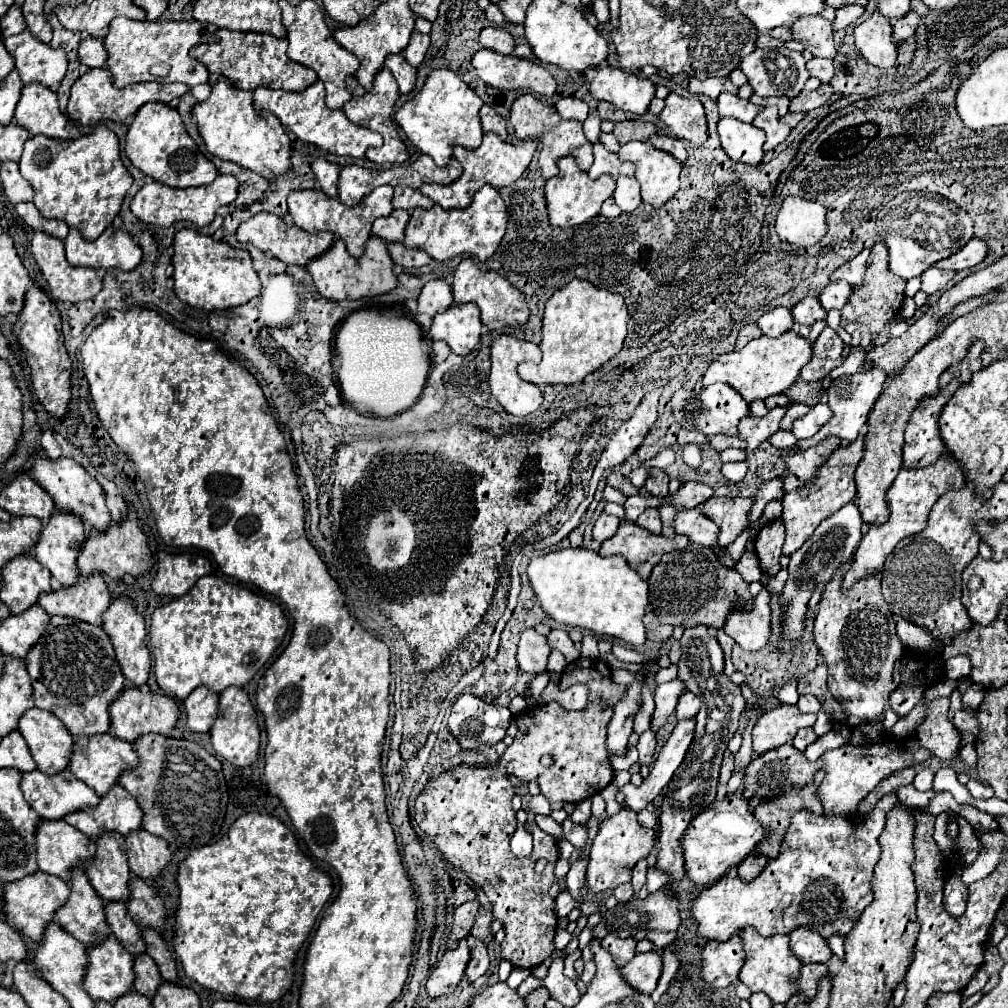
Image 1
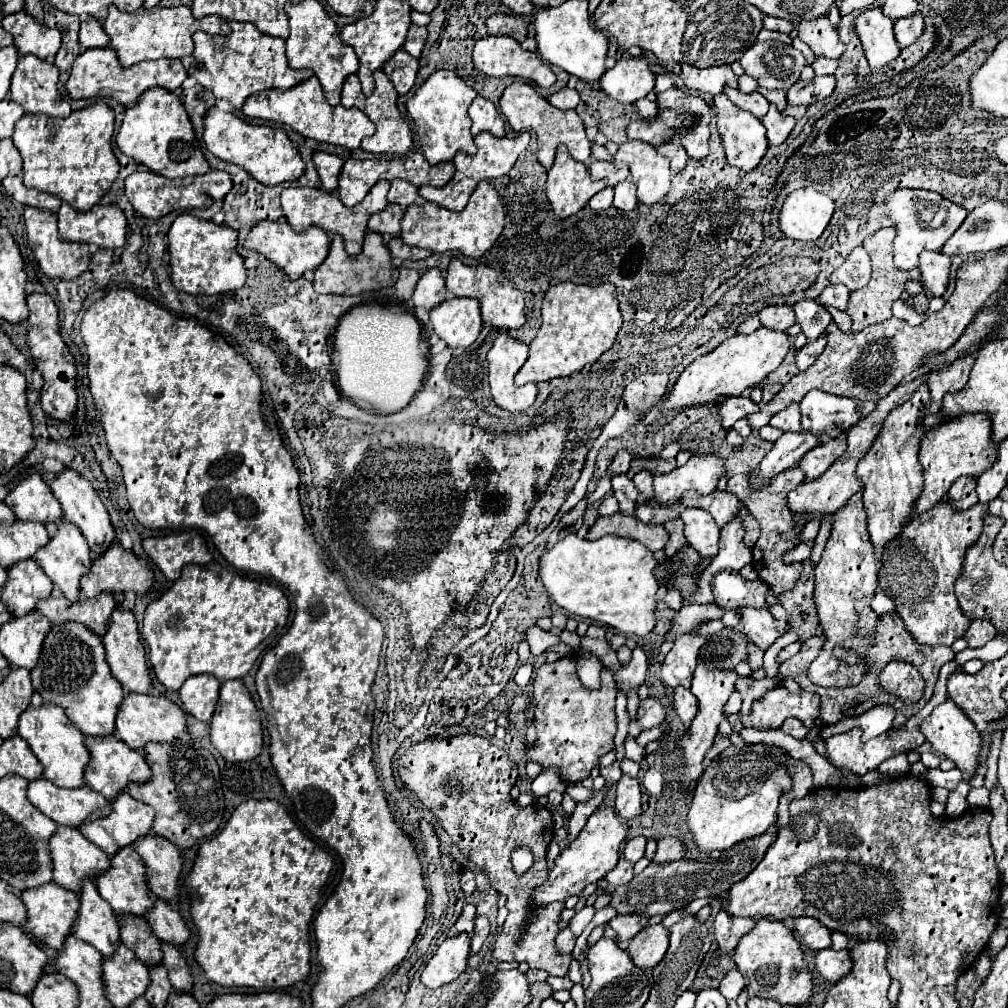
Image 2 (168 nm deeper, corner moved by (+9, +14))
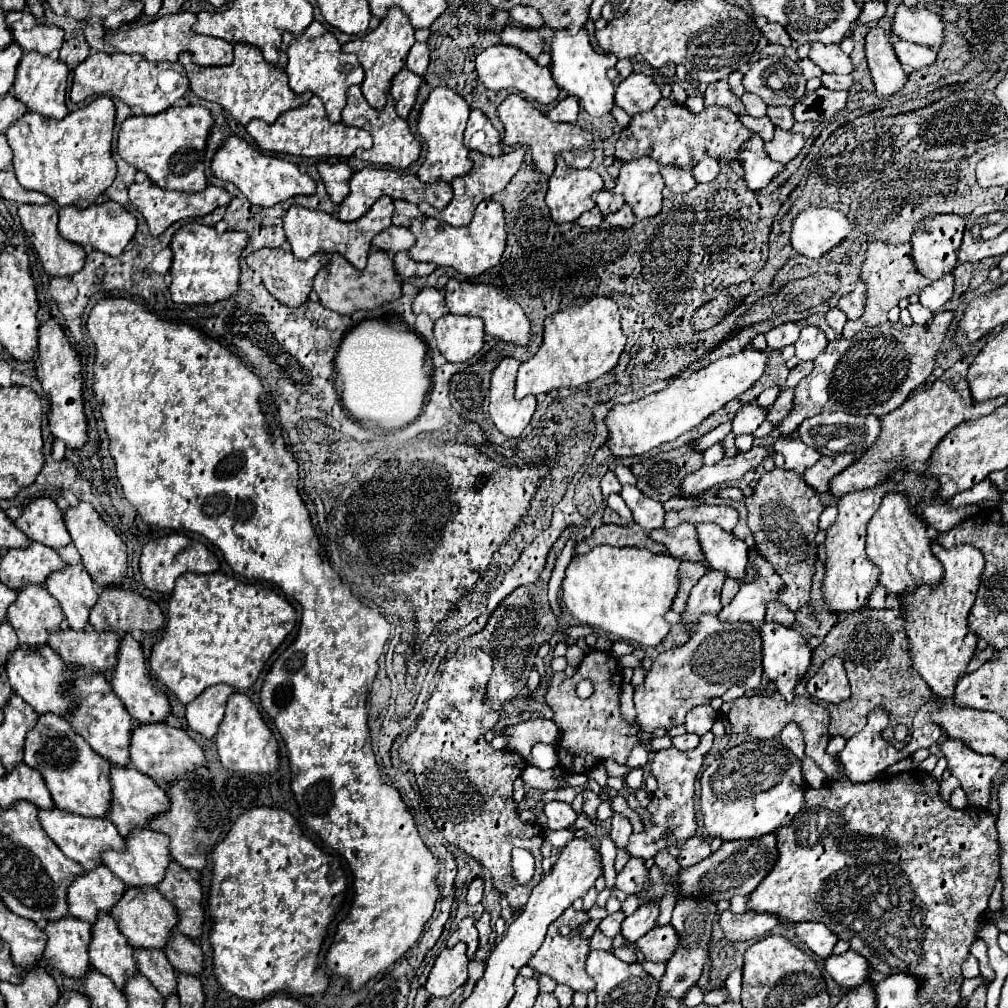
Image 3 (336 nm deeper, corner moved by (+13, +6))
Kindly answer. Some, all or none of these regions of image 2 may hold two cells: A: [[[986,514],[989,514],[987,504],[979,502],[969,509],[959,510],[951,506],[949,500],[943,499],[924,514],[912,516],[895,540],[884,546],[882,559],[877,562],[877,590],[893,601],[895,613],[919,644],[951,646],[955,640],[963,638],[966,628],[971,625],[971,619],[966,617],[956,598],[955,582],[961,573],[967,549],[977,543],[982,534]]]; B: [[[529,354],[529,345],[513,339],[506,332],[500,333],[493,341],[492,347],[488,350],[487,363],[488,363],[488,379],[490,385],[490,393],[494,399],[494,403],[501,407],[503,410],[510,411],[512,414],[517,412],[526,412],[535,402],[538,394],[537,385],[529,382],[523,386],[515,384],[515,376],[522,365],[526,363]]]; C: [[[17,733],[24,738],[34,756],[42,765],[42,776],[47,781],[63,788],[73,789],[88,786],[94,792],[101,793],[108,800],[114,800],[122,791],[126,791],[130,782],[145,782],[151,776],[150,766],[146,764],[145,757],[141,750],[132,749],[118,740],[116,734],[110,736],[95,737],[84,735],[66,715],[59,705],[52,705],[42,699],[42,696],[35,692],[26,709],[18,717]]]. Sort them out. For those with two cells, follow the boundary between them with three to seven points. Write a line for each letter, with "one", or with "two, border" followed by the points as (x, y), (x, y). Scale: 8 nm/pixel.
A: one
B: one
C: two, border (84, 735), (84, 745), (89, 754), (88, 763), (84, 768), (83, 774), (85, 785)

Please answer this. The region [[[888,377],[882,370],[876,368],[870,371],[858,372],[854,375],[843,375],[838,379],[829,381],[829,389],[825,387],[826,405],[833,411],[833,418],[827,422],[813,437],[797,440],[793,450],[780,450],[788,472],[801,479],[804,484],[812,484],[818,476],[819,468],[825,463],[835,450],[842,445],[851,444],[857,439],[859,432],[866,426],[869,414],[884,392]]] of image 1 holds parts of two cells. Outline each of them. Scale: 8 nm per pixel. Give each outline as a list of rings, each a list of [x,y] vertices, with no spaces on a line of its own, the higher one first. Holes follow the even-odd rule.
[[[872,368],[870,371],[861,371],[854,375],[843,375],[843,377],[829,381],[827,383],[830,384],[829,389],[827,385],[825,387],[826,405],[832,409],[833,418],[813,437],[797,440],[793,453],[810,449],[823,440],[832,437],[841,438],[843,445],[851,444],[851,442],[855,441],[859,432],[866,426],[869,414],[871,414],[877,399],[880,399],[880,395],[884,392],[886,382],[888,382],[887,375],[876,368]]]
[[[832,437],[805,451],[793,453],[793,450],[780,450],[780,452],[788,472],[796,475],[804,484],[812,484],[818,476],[819,468],[828,463],[830,456],[842,445],[841,438]]]

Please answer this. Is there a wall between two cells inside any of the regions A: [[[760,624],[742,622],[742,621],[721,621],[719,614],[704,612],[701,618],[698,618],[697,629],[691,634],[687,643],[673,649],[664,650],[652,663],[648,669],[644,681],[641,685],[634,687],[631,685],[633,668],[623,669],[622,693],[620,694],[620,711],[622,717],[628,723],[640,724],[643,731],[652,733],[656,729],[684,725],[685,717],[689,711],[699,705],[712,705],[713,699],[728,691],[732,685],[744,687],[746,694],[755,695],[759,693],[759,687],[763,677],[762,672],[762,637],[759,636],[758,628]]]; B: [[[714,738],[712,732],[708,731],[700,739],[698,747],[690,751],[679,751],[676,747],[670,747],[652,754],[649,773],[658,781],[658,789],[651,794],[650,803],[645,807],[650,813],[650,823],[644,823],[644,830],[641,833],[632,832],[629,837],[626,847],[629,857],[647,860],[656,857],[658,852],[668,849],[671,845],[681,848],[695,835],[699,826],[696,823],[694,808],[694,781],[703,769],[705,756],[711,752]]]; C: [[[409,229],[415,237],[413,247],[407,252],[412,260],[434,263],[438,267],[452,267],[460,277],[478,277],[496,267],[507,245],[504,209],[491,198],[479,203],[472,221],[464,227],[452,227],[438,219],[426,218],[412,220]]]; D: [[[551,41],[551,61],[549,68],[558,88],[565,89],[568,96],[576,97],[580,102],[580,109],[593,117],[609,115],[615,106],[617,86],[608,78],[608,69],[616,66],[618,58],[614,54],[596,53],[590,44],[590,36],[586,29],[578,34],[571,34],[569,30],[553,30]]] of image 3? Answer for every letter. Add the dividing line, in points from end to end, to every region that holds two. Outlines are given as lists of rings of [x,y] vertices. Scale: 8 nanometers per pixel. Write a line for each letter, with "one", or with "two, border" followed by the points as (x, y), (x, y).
A: two, border (633, 686), (632, 699), (637, 720)
B: one
C: one
D: one

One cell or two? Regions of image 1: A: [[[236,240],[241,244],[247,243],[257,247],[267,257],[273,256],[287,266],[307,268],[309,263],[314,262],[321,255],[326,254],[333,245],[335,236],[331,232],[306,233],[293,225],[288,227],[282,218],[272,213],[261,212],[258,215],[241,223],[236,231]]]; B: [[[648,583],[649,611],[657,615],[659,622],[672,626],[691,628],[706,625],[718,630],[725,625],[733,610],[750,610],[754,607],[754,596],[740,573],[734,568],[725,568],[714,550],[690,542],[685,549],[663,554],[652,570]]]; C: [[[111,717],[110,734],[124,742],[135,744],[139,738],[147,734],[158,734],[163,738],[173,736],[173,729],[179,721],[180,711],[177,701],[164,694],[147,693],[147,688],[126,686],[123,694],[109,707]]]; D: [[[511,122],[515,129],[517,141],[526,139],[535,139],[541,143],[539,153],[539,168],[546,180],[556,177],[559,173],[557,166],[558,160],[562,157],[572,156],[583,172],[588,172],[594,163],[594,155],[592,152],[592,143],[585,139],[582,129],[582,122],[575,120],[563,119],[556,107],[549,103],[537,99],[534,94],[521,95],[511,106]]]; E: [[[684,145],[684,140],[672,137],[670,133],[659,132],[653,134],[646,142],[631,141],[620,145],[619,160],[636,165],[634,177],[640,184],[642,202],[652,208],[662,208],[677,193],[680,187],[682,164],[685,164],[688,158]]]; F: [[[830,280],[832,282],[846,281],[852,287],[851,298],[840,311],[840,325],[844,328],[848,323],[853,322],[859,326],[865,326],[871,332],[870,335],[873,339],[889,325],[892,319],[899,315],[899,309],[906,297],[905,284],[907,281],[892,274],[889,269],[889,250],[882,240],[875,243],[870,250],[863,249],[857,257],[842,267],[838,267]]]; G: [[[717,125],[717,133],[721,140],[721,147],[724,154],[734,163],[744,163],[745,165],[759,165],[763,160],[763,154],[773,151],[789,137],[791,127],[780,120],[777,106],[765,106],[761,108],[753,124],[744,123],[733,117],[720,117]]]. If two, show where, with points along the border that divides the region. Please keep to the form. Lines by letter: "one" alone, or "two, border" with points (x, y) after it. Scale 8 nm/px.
A: one
B: one
C: one
D: one
E: two, border (646, 141), (656, 149), (670, 154), (681, 164)
F: two, border (870, 250), (862, 284), (852, 288)
G: two, border (751, 124), (754, 124), (763, 132), (765, 136), (763, 148), (766, 151)

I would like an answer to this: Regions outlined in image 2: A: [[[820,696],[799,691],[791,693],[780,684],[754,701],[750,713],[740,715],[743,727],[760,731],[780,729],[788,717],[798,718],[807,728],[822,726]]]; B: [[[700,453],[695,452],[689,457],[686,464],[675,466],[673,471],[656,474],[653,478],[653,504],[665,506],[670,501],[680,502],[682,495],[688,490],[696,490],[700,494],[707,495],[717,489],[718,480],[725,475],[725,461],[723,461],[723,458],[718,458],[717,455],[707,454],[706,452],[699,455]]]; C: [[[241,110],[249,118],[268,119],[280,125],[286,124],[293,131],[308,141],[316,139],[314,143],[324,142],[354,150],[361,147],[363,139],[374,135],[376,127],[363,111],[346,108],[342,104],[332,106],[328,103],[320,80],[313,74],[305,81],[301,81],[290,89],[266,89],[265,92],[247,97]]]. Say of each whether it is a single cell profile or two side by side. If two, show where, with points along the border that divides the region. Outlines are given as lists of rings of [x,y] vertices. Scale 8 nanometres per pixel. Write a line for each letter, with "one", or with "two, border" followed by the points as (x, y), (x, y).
A: one
B: one
C: one

